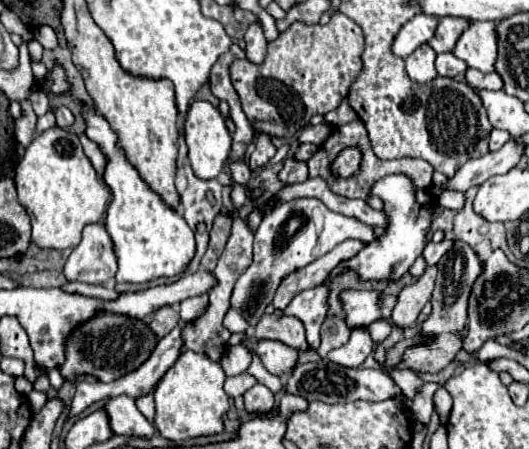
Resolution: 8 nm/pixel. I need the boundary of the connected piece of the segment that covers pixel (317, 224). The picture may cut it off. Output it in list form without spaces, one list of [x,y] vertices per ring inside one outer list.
[[[292,199],[272,209],[264,215],[260,227],[254,233],[254,261],[234,287],[232,309],[236,309],[252,327],[258,325],[260,317],[266,311],[266,305],[272,303],[276,289],[288,275],[310,265],[346,239],[372,243],[376,237],[372,233],[372,227],[360,223],[358,219],[330,211],[320,199]]]

